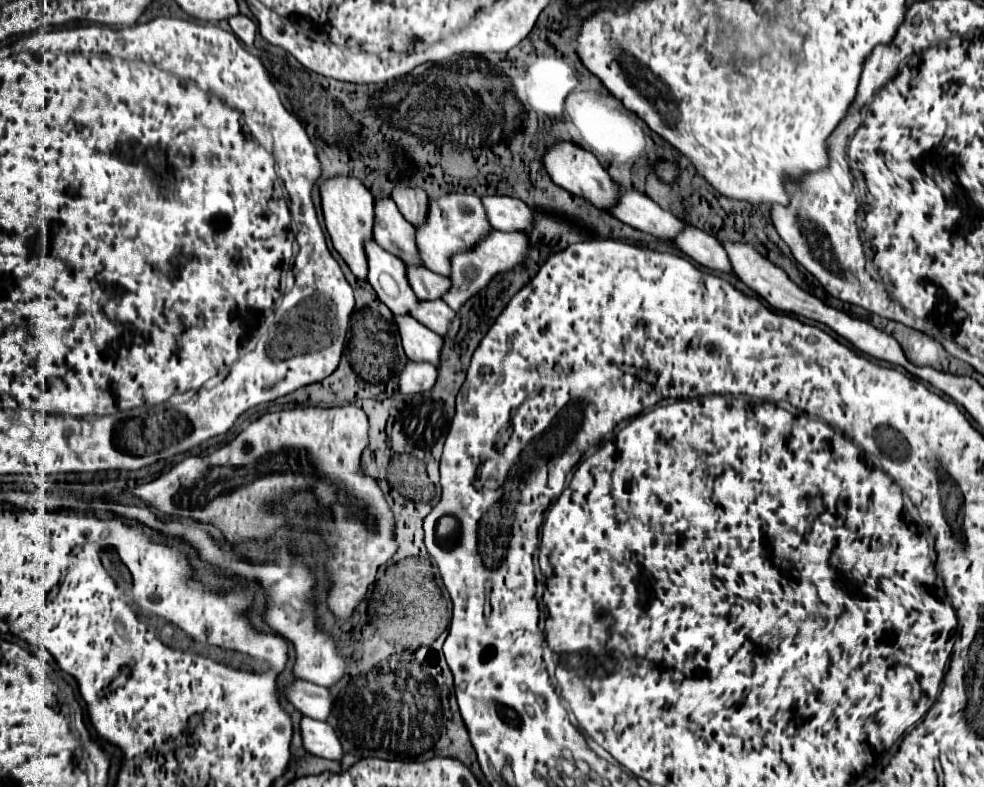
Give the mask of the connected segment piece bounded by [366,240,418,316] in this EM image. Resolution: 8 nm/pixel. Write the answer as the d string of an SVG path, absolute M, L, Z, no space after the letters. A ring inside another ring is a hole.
M374 240L368 242L366 254L370 264L368 282L376 290L378 298L394 314L410 316L412 308L418 304L418 298L408 286L404 262L400 262L400 258L388 254L386 250L380 250L380 246L376 246Z

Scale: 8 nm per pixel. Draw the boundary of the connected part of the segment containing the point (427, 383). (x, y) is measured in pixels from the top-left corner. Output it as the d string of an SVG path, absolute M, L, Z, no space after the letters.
M408 362L400 372L400 392L402 394L422 394L430 392L436 384L438 372L432 364Z

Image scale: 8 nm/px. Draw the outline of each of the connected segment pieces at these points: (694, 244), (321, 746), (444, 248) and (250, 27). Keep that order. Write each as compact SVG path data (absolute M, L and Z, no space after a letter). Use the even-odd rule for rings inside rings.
M686 222L686 228L676 236L674 244L684 254L688 254L692 260L696 260L698 264L702 264L710 270L718 270L718 272L726 272L730 276L736 276L724 246L716 238L712 238L710 234L696 230L696 226Z
M302 716L300 720L300 734L302 734L302 746L308 754L328 758L328 760L340 760L342 758L342 746L336 738L336 732L326 722Z
M446 194L444 198L430 202L430 212L428 212L426 224L416 228L416 242L418 242L418 250L424 260L424 266L440 276L450 276L452 256L480 244L492 230L494 228L490 226L484 204L478 196Z
M242 14L232 16L232 18L228 20L228 24L230 24L232 32L234 32L246 46L252 46L254 36L256 36L256 24L254 24L248 16L242 16Z

